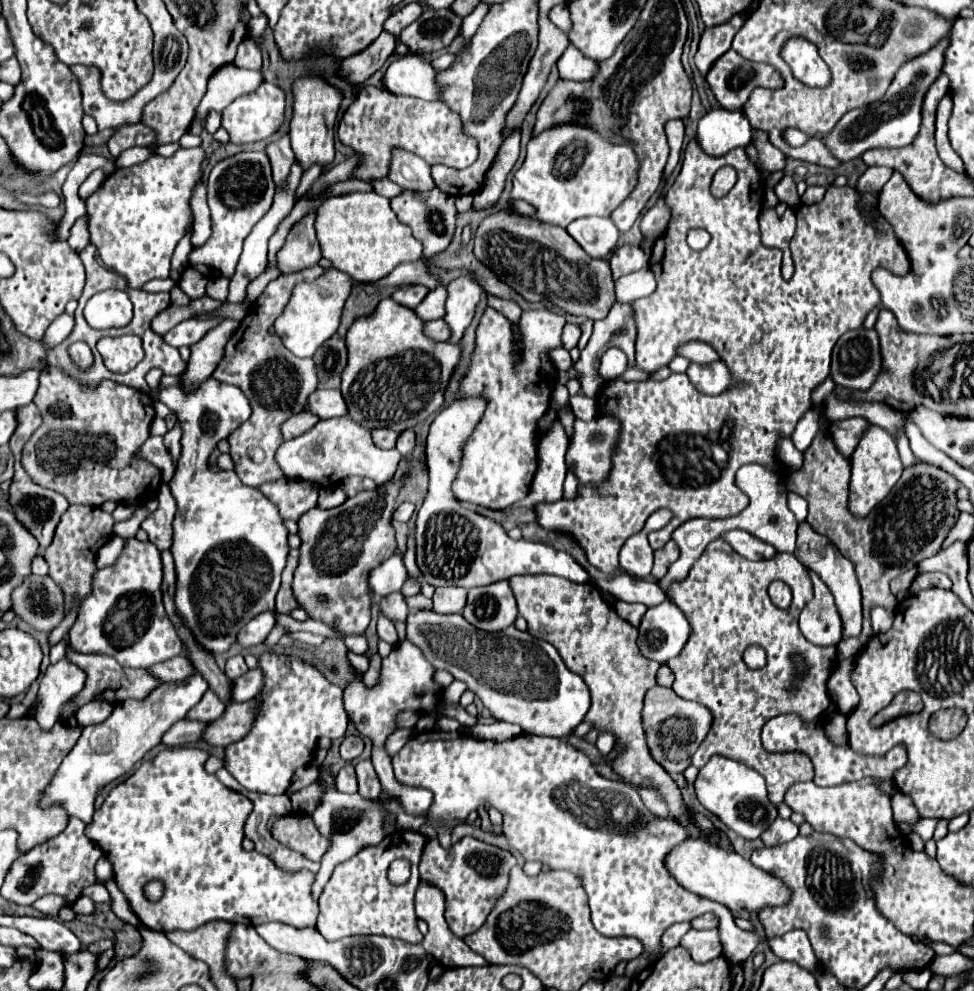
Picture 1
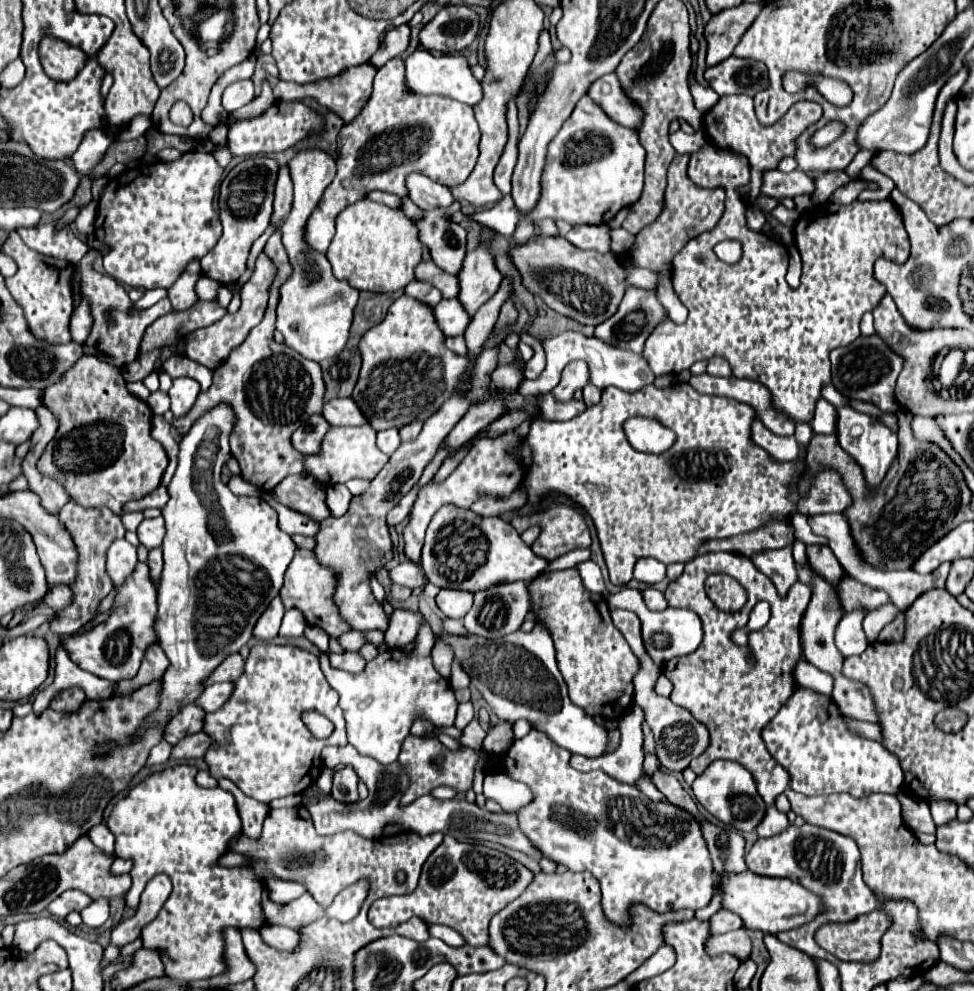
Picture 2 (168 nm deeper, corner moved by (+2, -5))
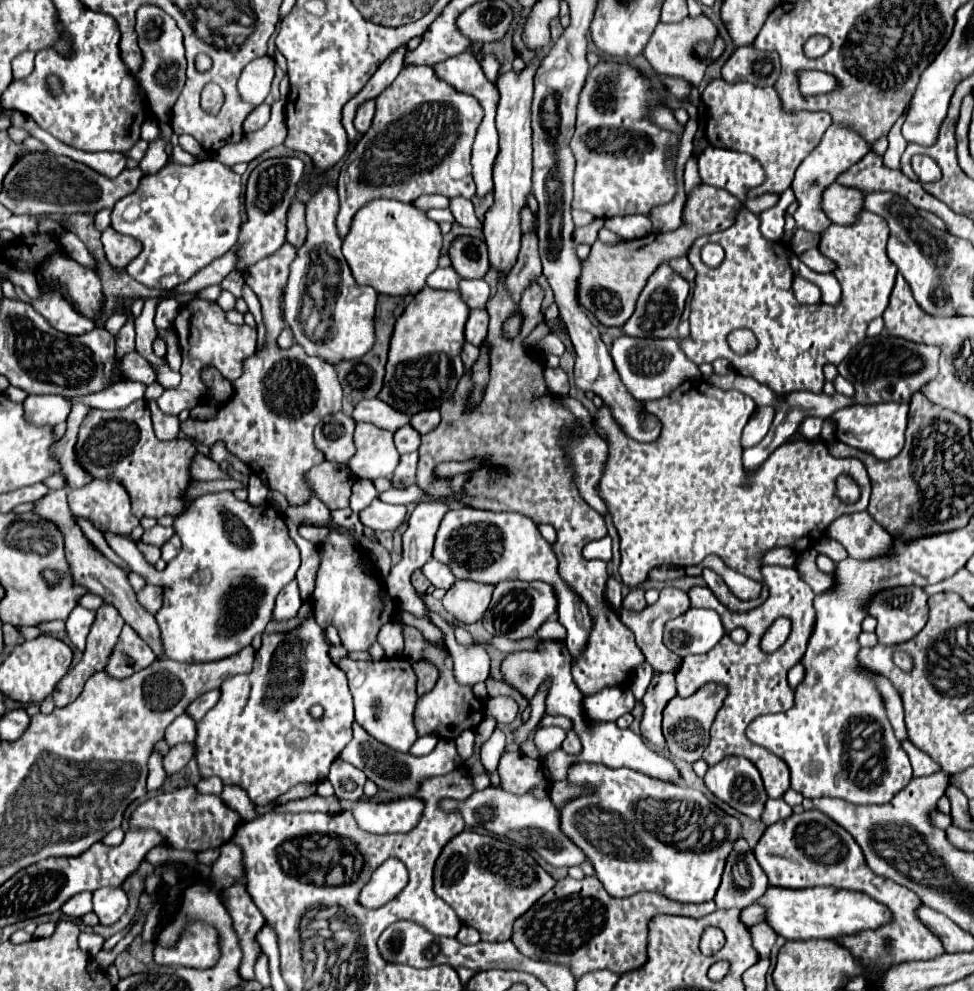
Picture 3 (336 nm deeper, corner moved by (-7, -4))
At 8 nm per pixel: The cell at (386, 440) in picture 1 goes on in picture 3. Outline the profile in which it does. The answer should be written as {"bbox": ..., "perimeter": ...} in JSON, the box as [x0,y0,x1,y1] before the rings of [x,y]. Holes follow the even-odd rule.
{"bbox":[394,424,420,454],"perimeter":[[[410,424],[402,426],[396,430],[394,434],[394,444],[396,444],[396,450],[398,454],[408,454],[408,452],[414,452],[418,450],[420,446],[420,434],[416,430],[412,430]]]}

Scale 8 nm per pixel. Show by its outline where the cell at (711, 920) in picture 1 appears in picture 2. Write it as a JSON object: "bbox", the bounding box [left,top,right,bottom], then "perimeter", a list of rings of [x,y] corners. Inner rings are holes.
{"bbox":[709,909,743,935],"perimeter":[[[727,909],[717,911],[709,921],[711,921],[711,931],[713,931],[713,935],[729,933],[729,931],[733,931],[733,929],[741,929],[741,927],[743,927],[741,917],[735,915],[735,913],[731,913],[731,911],[727,911]]]}

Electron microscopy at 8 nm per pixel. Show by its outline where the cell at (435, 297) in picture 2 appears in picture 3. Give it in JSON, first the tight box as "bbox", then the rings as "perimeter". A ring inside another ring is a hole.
{"bbox":[426,268,460,292],"perimeter":[[[438,268],[428,276],[426,284],[434,290],[454,290],[456,292],[458,280],[460,280],[460,276],[456,276],[456,272],[452,268]]]}

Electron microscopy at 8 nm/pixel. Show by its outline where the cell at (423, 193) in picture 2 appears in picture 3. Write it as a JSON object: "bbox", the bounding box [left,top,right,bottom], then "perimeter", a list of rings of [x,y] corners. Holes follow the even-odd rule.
{"bbox":[450,196,480,226],"perimeter":[[[462,196],[450,198],[450,212],[454,214],[456,222],[462,226],[480,226],[480,220],[474,216],[472,202],[462,198]]]}

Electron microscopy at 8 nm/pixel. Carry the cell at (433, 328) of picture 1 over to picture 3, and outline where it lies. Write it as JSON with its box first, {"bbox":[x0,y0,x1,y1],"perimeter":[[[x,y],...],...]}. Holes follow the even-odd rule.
{"bbox":[462,342,478,368],"perimeter":[[[466,342],[464,348],[462,348],[462,362],[464,362],[464,366],[466,366],[466,368],[472,366],[472,364],[476,362],[476,356],[478,356],[478,346]]]}

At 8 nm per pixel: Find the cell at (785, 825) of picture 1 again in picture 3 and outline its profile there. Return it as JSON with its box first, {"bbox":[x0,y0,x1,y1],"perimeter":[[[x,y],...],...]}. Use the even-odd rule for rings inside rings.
{"bbox":[762,798,792,826],"perimeter":[[[782,798],[780,800],[768,800],[766,810],[762,814],[762,822],[766,826],[770,826],[770,824],[776,824],[780,820],[786,820],[788,816],[792,816],[792,808]]]}

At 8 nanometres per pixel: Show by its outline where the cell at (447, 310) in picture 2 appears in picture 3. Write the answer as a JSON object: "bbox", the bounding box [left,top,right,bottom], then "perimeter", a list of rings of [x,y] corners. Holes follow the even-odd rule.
{"bbox":[464,308,488,346],"perimeter":[[[486,308],[470,310],[468,320],[466,320],[466,332],[464,332],[466,342],[480,346],[482,340],[486,338],[486,332],[488,332],[488,312],[486,312]]]}

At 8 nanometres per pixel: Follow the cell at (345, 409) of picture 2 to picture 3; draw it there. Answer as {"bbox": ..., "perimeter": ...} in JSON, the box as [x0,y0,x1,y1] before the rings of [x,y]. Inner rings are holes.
{"bbox":[352,398,410,432],"perimeter":[[[378,398],[358,402],[352,412],[352,418],[356,422],[370,422],[370,424],[390,430],[390,432],[396,432],[400,426],[410,422],[408,416],[404,416],[402,412],[396,412],[394,408],[388,408],[388,404],[384,404]]]}

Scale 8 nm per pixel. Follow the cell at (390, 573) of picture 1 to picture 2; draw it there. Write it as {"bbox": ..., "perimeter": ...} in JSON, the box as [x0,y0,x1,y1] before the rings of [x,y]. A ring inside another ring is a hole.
{"bbox":[389,563,427,587],"perimeter":[[[399,563],[397,567],[393,567],[389,571],[389,577],[393,583],[405,585],[405,587],[423,587],[427,583],[427,575],[423,573],[423,569],[415,563]]]}

